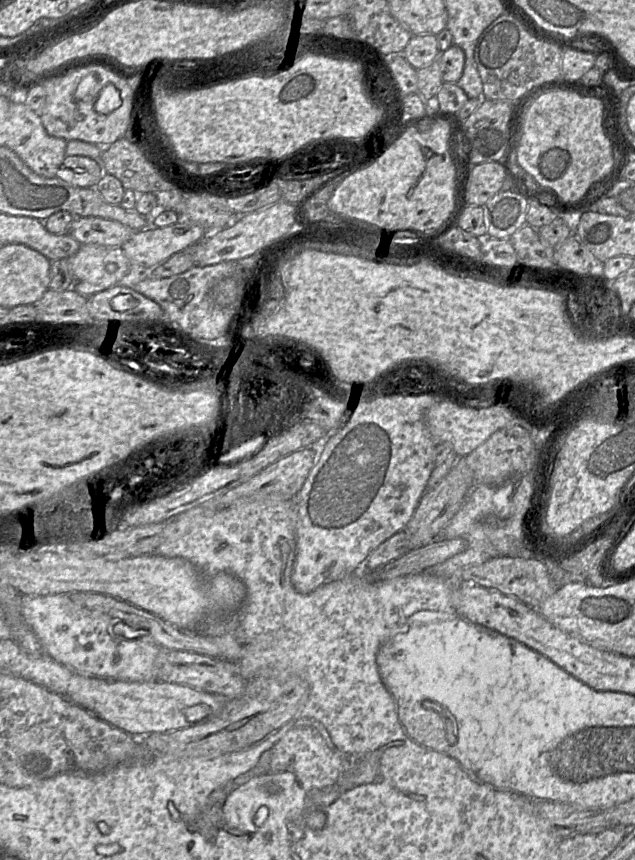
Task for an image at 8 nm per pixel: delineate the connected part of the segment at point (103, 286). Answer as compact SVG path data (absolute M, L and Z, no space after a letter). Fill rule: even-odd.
M85 244L81 245L78 252L68 260L73 275L72 289L85 297L90 297L116 285L131 269L131 261L122 247Z

